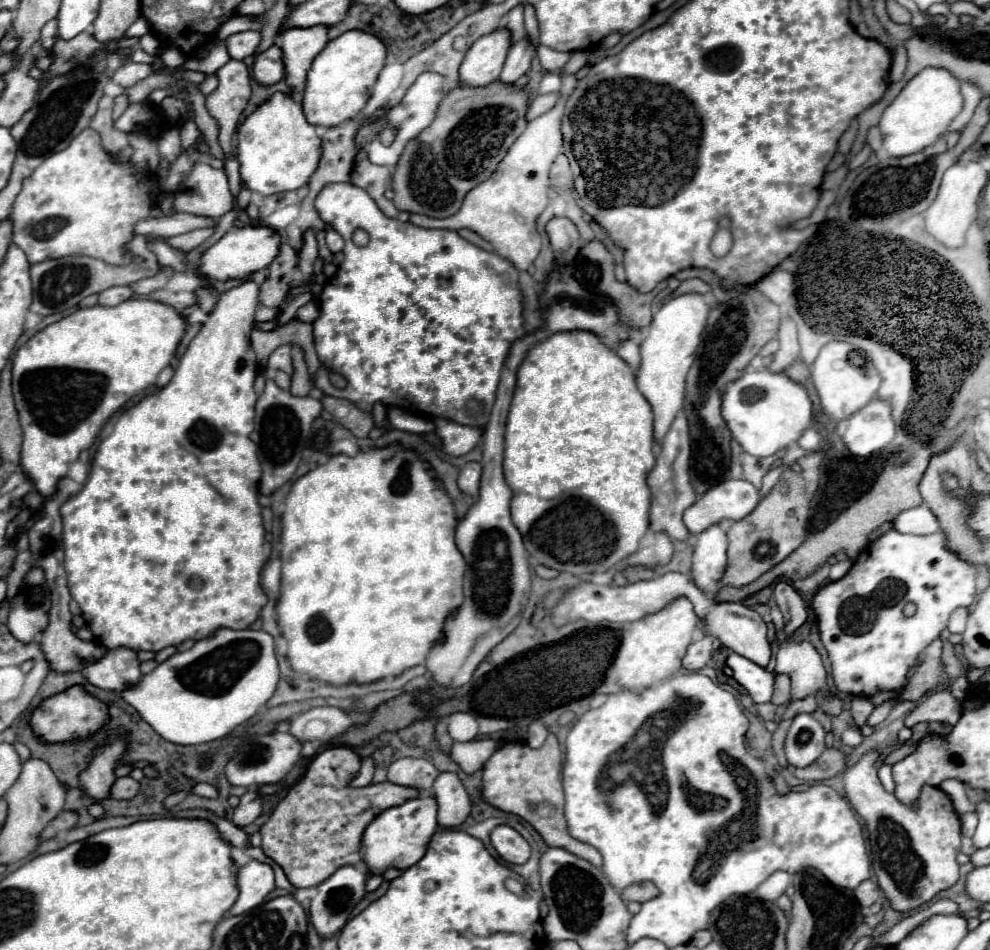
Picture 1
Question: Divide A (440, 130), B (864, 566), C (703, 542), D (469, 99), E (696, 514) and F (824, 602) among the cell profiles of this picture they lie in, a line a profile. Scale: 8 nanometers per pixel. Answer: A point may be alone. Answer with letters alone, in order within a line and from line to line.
A D
B F
C
E

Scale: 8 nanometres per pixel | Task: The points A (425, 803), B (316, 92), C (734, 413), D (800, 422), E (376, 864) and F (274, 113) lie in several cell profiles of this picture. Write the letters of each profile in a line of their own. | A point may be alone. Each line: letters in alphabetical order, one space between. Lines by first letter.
A E
B
C D
F

